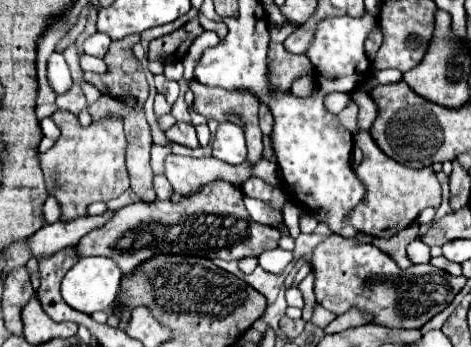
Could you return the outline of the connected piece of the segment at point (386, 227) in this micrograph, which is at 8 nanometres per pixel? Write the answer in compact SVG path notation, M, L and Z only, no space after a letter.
M360 132L354 138L354 142L364 152L364 160L356 168L356 172L368 188L366 200L362 200L362 204L358 204L358 208L354 210L354 216L350 216L350 222L354 224L354 228L358 228L358 232L368 234L368 236L390 238L396 232L400 232L402 228L410 226L424 208L428 208L428 206L438 208L440 206L440 194L442 194L440 182L438 182L432 168L416 170L410 166L398 164L396 160L390 160L374 144L370 132Z

